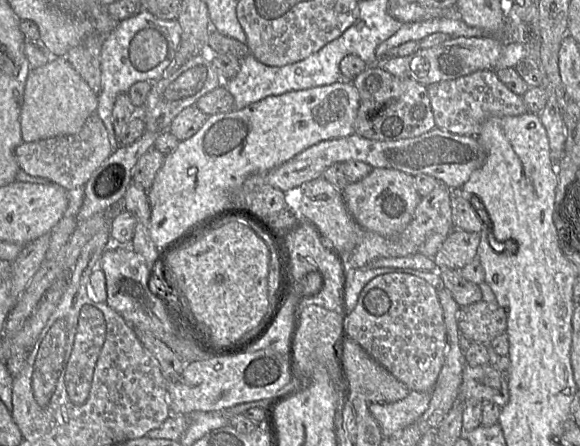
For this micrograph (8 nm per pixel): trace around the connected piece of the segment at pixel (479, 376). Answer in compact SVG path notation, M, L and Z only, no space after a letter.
M466 364L459 388L459 400L465 404L470 399L491 401L503 408L509 402L508 380L491 364L481 366Z

